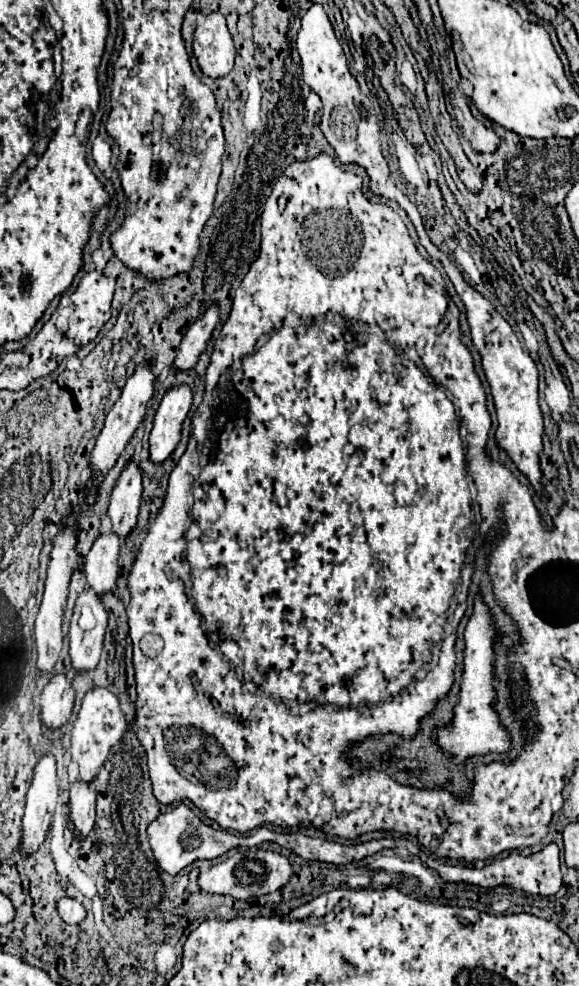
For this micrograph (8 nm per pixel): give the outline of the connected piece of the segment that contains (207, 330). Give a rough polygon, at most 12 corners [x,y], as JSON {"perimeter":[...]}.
{"perimeter":[[211,306],[185,332],[173,368],[187,372],[197,364],[219,322]]}

